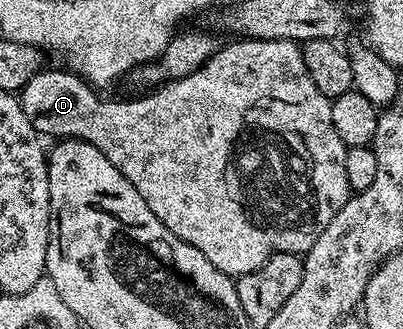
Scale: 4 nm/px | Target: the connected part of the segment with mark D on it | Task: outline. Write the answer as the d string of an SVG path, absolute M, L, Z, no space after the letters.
M242 39L229 41L226 47L218 46L211 58L195 73L191 73L182 79L170 79L150 90L148 93L141 93L138 99L125 99L120 103L117 99L100 99L98 92L90 84L86 83L82 76L68 70L48 71L42 69L38 71L27 85L19 92L21 108L23 113L27 113L27 121L37 130L38 136L54 135L54 140L78 139L87 141L87 145L95 145L135 189L139 189L139 197L147 201L147 206L151 208L151 213L179 237L179 241L187 241L187 245L195 245L215 269L219 269L225 275L236 277L246 275L255 269L259 269L270 259L272 255L279 253L291 253L301 255L319 241L319 233L331 225L331 217L349 199L351 194L349 182L347 181L347 153L346 145L339 141L339 133L335 133L335 125L331 125L331 101L319 89L315 89L315 81L311 81L311 73L307 73L307 61L303 61L301 52L302 44L294 43L291 39L280 39L271 41L270 39Z

